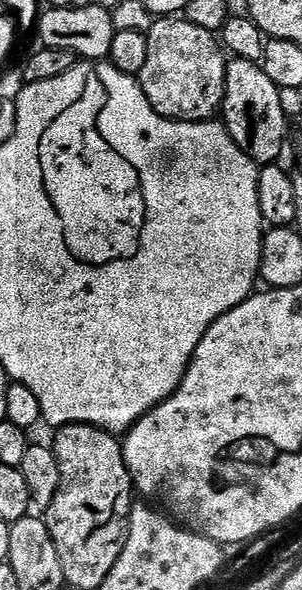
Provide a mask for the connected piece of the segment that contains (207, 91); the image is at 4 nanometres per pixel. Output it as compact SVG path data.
M202 27L188 30L187 37L167 33L164 37L150 38L148 59L143 69L146 84L150 86L147 98L152 107L170 121L210 121L222 105L224 108L228 96L229 57L212 30Z

